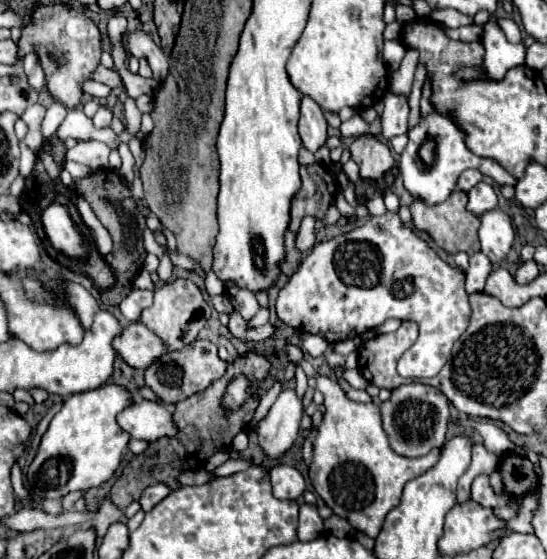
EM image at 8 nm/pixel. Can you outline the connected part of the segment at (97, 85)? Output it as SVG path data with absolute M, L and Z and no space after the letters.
M95 80L85 82L83 88L85 88L85 92L89 92L89 94L95 96L95 98L107 98L107 96L111 94L111 88L109 88L109 86L105 86L105 84L101 84L101 82L95 82Z

